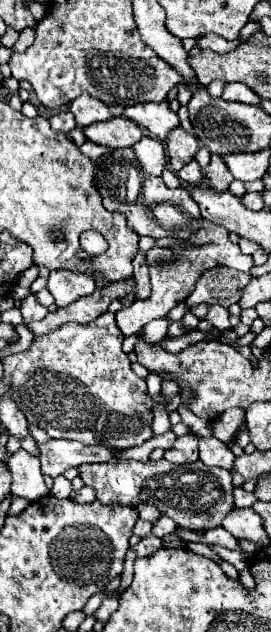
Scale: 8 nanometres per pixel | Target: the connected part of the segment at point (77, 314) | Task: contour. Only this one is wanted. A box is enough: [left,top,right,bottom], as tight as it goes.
[25,277,135,337]

